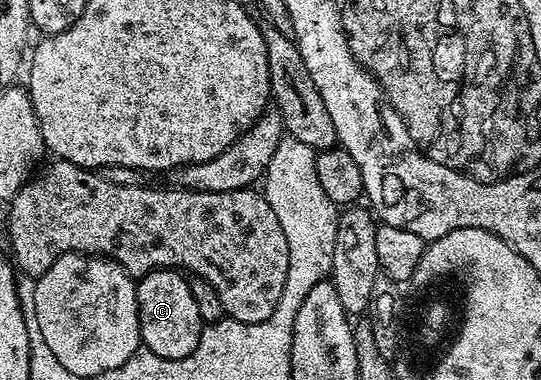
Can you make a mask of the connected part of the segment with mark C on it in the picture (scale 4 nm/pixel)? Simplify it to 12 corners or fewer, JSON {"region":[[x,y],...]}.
{"region":[[184,272],[136,282],[144,348],[195,351],[203,322]]}

